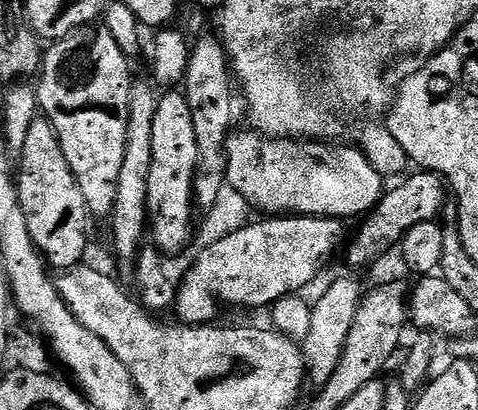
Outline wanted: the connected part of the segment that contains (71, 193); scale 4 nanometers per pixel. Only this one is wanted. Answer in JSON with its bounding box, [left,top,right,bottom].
[16,118,86,269]

